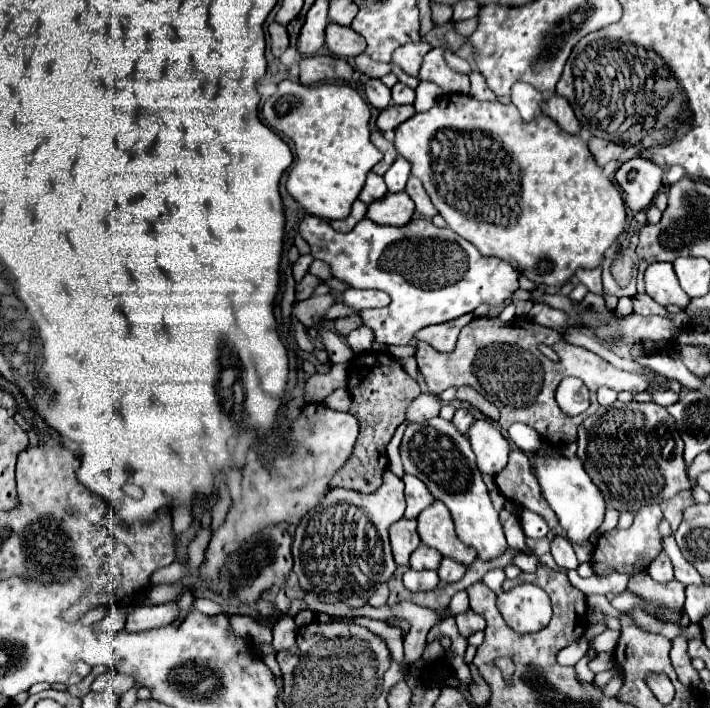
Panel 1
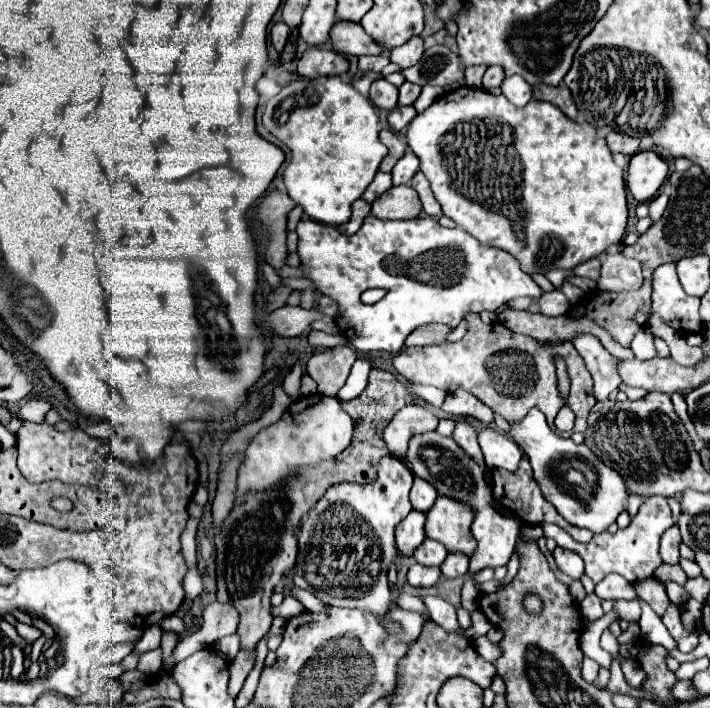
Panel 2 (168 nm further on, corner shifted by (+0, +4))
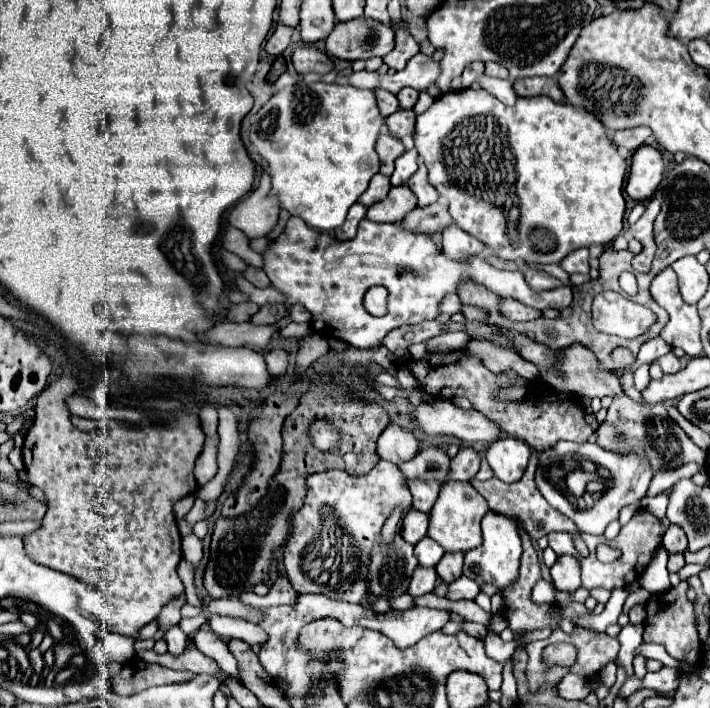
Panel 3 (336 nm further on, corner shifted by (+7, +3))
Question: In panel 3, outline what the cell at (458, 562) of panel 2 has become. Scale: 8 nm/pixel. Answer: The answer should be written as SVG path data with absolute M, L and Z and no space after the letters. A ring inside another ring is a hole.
M451 552L441 558L441 562L435 566L439 578L447 584L457 580L461 576L461 566L463 566L463 552Z

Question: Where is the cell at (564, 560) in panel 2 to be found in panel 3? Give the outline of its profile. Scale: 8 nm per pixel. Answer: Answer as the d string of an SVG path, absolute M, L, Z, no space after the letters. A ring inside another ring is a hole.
M559 556L555 566L551 568L553 584L561 592L575 592L581 586L581 568L571 556Z

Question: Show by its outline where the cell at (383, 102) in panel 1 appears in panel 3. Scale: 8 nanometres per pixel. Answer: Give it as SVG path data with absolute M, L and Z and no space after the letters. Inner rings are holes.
M375 90L375 96L377 96L377 106L385 118L399 110L399 100L395 94L385 92L385 90Z

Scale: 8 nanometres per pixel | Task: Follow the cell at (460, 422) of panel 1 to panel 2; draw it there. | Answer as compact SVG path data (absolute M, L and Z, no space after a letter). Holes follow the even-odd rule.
M458 419L456 421L456 429L454 429L454 441L468 453L472 455L472 459L476 459L476 463L484 465L484 459L480 455L480 447L478 447L478 441L476 441L476 431L474 427L466 421L466 419Z

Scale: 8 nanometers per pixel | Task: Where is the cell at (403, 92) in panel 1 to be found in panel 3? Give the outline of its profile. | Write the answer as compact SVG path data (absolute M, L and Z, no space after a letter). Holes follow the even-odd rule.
M403 88L403 90L397 94L397 98L399 98L399 104L401 104L403 110L411 110L411 108L417 104L419 92L413 90L413 88Z

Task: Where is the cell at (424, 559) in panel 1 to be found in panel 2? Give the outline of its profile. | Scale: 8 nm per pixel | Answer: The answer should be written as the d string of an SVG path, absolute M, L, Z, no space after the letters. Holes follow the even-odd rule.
M424 539L424 543L414 551L414 559L422 565L440 565L446 555L448 551L444 549L444 545L432 539Z

